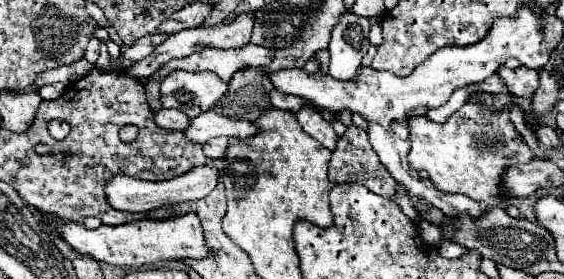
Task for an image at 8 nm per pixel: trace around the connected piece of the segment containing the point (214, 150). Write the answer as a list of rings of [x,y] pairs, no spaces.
[[[214,138],[210,142],[204,144],[204,152],[212,158],[212,160],[218,160],[224,156],[224,150],[228,146],[228,138]]]

